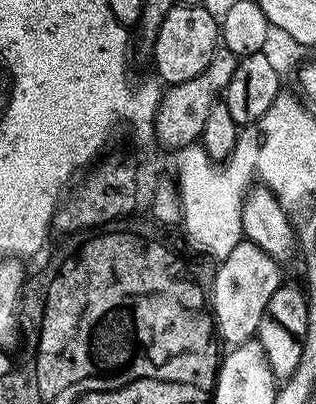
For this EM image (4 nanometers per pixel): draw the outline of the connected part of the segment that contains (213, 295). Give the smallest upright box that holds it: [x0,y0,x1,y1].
[209,238,285,346]

